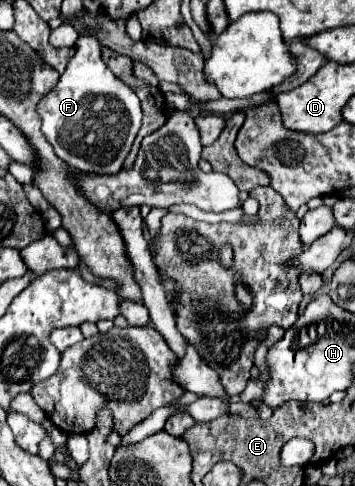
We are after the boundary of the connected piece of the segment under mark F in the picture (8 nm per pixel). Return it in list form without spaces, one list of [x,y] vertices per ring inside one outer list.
[[[79,36],[75,44],[77,52],[69,60],[65,72],[51,92],[47,92],[37,104],[37,112],[41,116],[41,132],[47,142],[53,146],[55,154],[71,168],[79,172],[95,172],[95,174],[117,174],[123,168],[123,162],[131,150],[131,144],[141,128],[141,106],[137,94],[127,88],[101,60],[101,44],[93,36]]]

